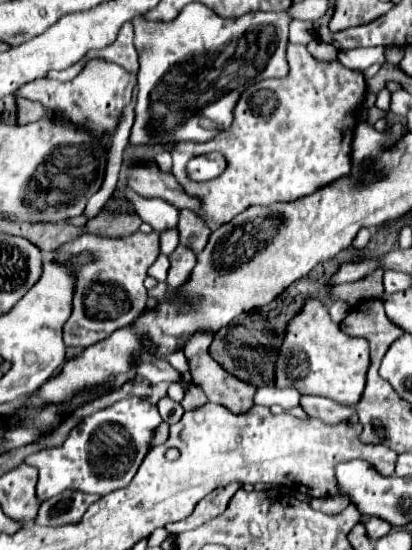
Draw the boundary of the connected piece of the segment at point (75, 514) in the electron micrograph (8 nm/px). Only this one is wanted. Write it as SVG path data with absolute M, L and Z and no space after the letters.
M64 491L62 495L56 495L54 499L48 499L46 503L40 505L34 523L48 525L48 527L62 527L68 523L78 523L94 501L98 501L98 495Z

